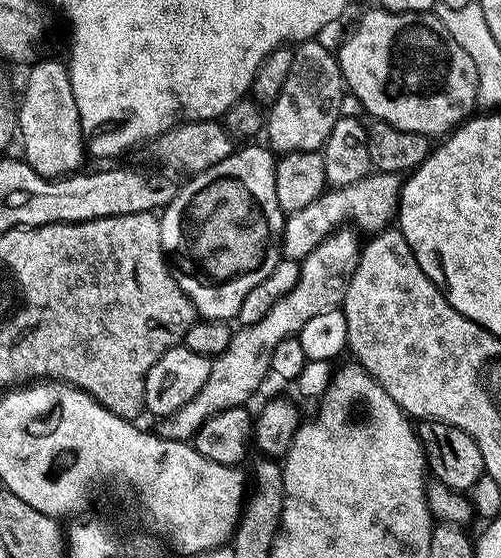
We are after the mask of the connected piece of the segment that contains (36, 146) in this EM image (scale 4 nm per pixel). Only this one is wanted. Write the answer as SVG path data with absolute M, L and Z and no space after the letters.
M38 60L28 66L25 77L25 98L17 109L19 145L23 160L39 175L50 179L72 175L82 168L81 153L86 152L87 134L81 130L79 107L69 78L69 66L64 60Z

